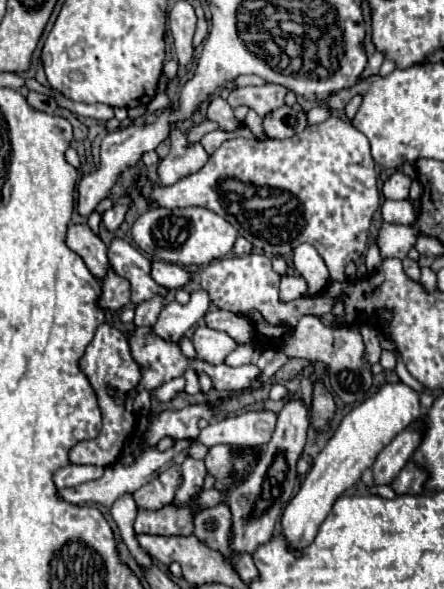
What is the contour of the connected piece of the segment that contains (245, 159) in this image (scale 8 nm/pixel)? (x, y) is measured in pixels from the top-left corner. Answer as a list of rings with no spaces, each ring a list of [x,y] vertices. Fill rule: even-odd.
[[[337,116],[287,140],[225,140],[199,172],[177,184],[159,186],[141,176],[139,186],[163,208],[203,206],[221,214],[265,254],[287,256],[301,242],[309,242],[321,254],[331,282],[345,282],[345,266],[365,253],[371,218],[379,208],[369,140]]]

